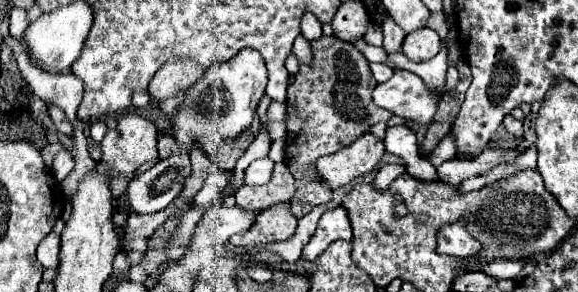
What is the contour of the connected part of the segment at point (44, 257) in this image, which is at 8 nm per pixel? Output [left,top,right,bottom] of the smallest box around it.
[37,233,59,269]

